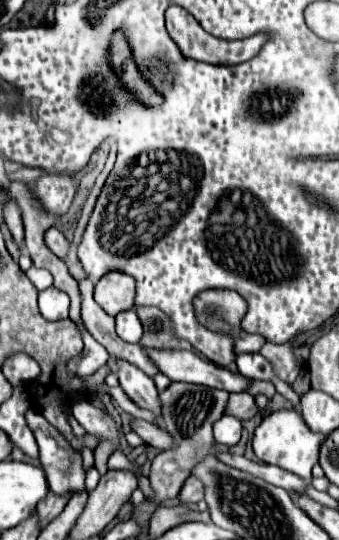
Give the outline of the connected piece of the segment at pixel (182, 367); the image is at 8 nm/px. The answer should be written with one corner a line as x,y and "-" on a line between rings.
144,346
142,350
172,382
192,382
226,392
244,392
250,382
240,374
232,374
226,368
214,366
210,360
202,360
202,356
190,350
150,350

